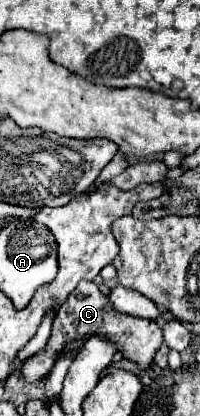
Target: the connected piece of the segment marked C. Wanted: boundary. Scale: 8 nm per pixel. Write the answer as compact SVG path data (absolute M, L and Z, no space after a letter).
M81 282L71 294L69 300L59 308L55 320L53 320L53 328L51 328L51 336L45 344L43 350L39 350L37 354L33 354L31 358L27 358L21 368L19 368L19 376L21 380L25 380L27 384L33 384L41 378L45 378L51 368L55 366L57 358L67 354L71 348L71 342L79 342L81 346L91 338L91 336L103 336L105 340L113 342L117 352L123 354L125 360L135 362L139 368L149 368L149 364L153 362L153 356L157 354L157 350L163 344L163 332L159 328L157 322L153 320L145 320L145 318L133 318L129 314L117 312L109 298L103 296L97 286L93 282Z

